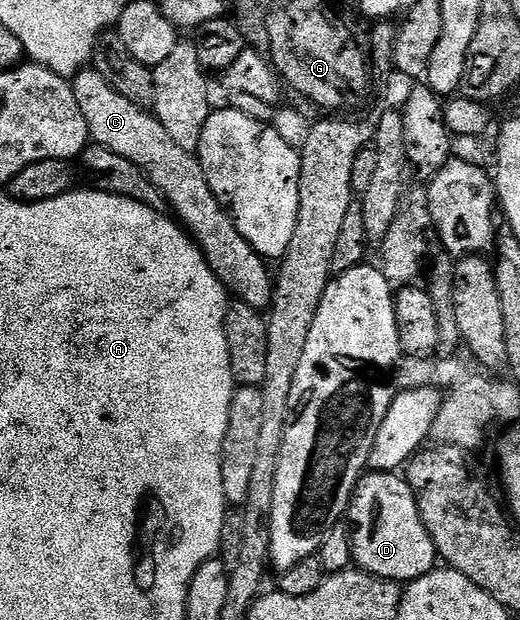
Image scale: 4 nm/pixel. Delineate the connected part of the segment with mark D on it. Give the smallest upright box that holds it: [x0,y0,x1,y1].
[345,471,437,582]

